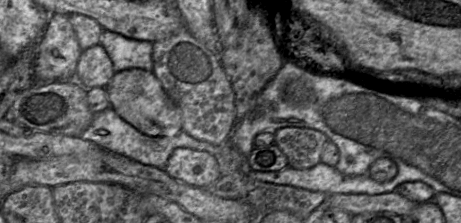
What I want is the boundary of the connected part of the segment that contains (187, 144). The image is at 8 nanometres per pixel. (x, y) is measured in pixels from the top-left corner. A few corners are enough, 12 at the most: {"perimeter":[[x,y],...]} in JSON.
{"perimeter":[[113,108],[79,136],[144,165],[163,169],[177,148],[216,155],[219,146],[185,131],[146,135]]}

